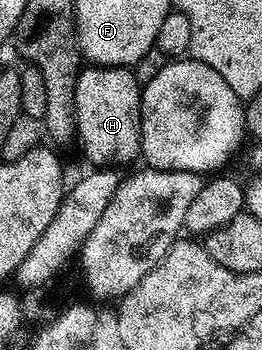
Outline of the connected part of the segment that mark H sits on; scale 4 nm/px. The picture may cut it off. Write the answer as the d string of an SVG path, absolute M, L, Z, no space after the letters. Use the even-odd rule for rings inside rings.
M90 65L83 68L76 79L76 134L77 144L82 144L86 157L94 167L119 167L137 158L141 147L141 127L139 109L142 101L142 89L134 78L133 68L121 65Z

